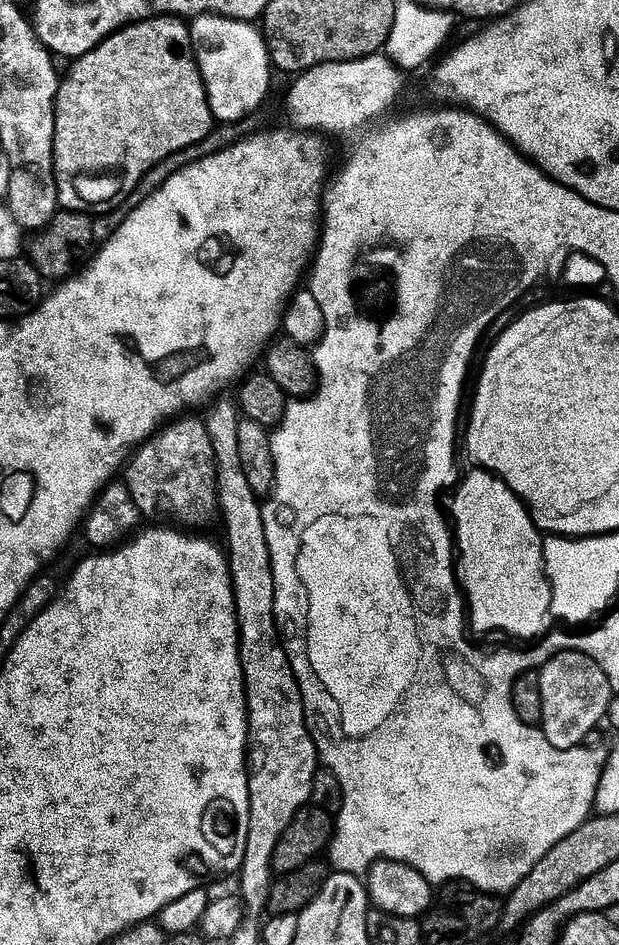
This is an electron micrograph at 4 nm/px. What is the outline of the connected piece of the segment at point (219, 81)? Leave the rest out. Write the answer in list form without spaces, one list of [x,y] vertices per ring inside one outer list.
[[[197,16],[191,21],[192,49],[196,51],[196,61],[202,74],[202,82],[206,86],[206,94],[210,102],[210,110],[218,122],[244,122],[264,104],[268,91],[272,88],[271,55],[263,31],[255,23],[247,20],[232,20],[228,16]]]

